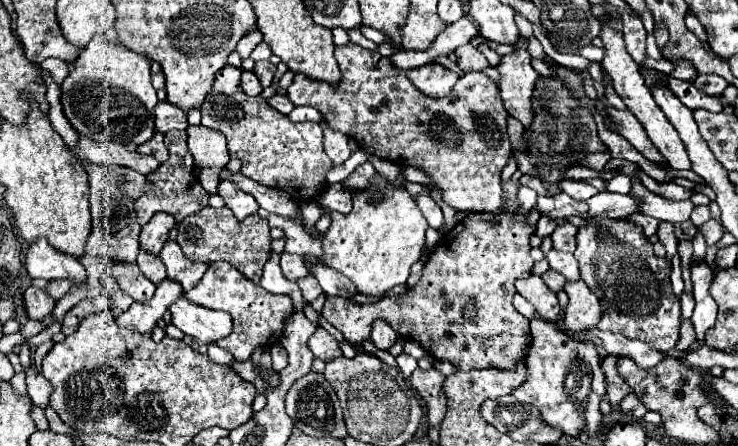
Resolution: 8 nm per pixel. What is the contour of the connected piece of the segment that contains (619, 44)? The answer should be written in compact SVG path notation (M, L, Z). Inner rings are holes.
M601 22L601 38L603 38L603 48L605 48L605 58L603 58L601 64L611 74L615 92L623 98L623 102L633 112L633 116L643 124L649 140L663 154L663 158L669 162L669 166L675 168L675 170L691 170L691 160L687 156L687 150L683 148L683 142L679 140L679 134L675 132L675 128L671 128L671 124L667 124L667 118L663 116L663 112L659 112L659 106L655 104L655 100L651 96L651 90L645 86L645 80L639 74L639 64L635 64L633 58L625 50L625 42L623 42L621 32L613 30L611 26Z

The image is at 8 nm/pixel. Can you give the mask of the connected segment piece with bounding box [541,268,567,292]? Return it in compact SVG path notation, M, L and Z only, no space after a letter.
M549 268L541 278L543 278L543 282L545 282L553 292L561 292L563 286L565 286L565 282L567 282L559 272L555 272L555 270L551 270L551 268Z

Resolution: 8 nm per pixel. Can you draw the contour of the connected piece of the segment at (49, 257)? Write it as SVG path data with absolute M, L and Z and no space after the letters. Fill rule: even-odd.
M39 238L29 246L25 268L31 278L45 278L45 280L65 278L79 288L87 288L85 266L75 256L51 248L49 242L43 238Z

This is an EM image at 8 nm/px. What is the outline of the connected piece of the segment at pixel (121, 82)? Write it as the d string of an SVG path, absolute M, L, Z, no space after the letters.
M93 36L87 48L81 52L81 56L75 62L75 68L69 72L69 76L61 84L61 104L65 110L67 120L73 124L73 128L91 140L115 140L121 144L143 144L155 134L155 104L157 94L151 84L151 72L149 72L149 58L143 54L135 54L133 50L125 48L119 42L109 42L105 36Z

